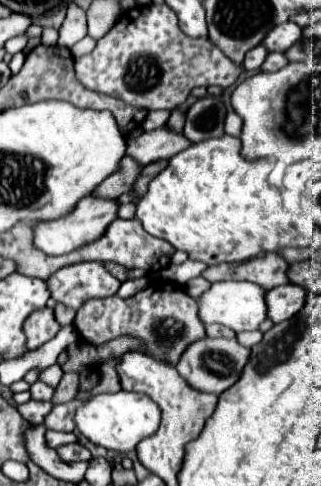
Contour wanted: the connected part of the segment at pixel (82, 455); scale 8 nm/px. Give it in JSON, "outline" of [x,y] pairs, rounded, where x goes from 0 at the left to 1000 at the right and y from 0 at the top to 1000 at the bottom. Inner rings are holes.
{"outline":[[[249,912],[193,916],[193,920],[174,924],[174,932],[193,940],[193,949],[280,949],[287,944],[280,928]]]}

